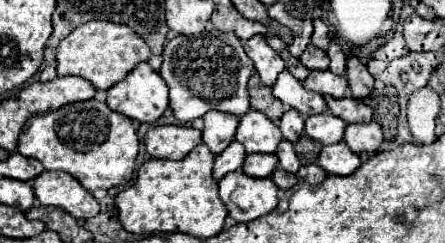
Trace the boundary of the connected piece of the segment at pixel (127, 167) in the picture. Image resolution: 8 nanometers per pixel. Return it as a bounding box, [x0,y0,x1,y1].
[17,99,139,191]

